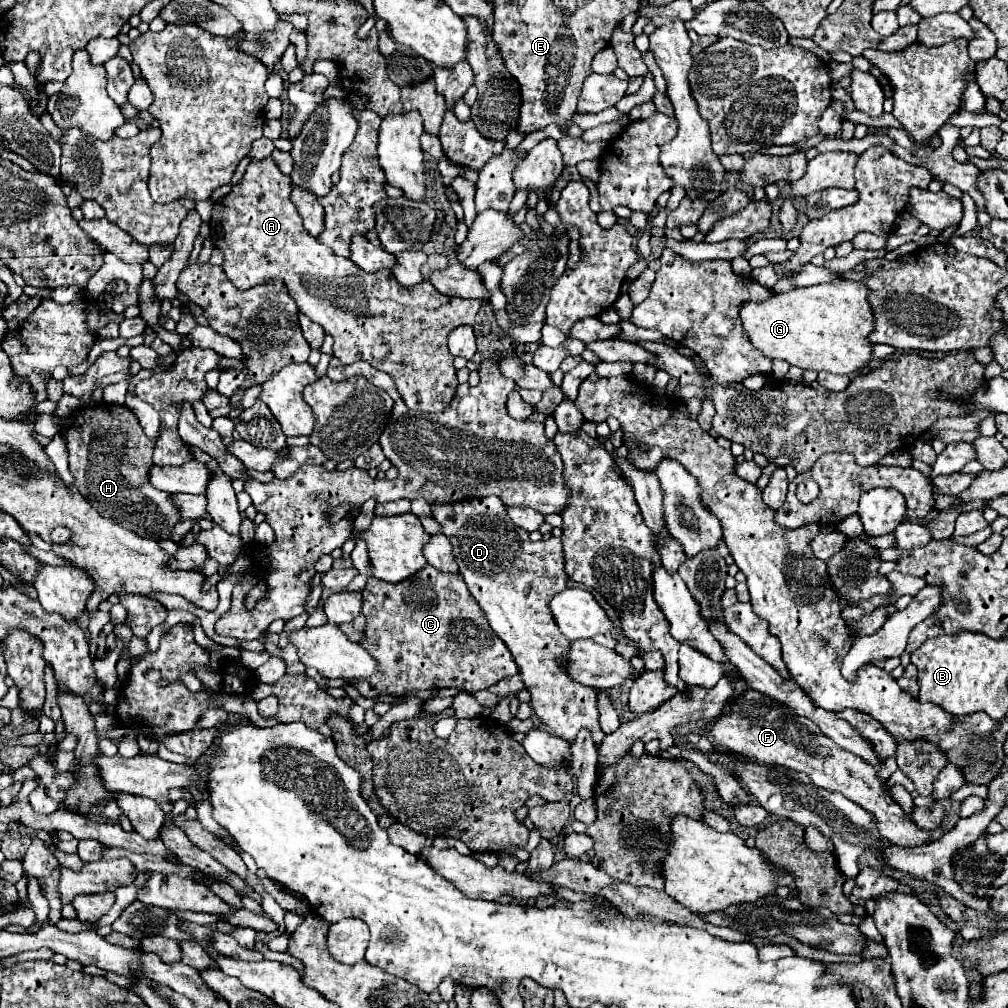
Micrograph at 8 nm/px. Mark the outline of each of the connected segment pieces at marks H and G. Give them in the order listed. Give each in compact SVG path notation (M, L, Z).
M106 402L100 406L82 406L68 416L60 432L68 444L74 488L80 490L80 494L84 494L88 502L92 502L92 506L100 512L100 516L120 522L124 528L132 530L134 534L140 534L140 538L152 538L154 542L172 538L174 526L184 518L180 518L180 510L176 510L172 494L154 490L154 486L148 482L148 468L154 466L152 452L154 452L156 440L148 440L138 418L126 406L106 404Z
M836 278L826 284L794 288L790 292L772 290L770 298L764 302L748 300L740 304L740 318L750 342L768 358L786 360L790 366L798 366L802 370L818 370L818 372L826 370L832 374L852 374L858 368L864 368L872 358L872 344L868 340L868 334L874 330L874 322L872 322L872 312L866 296L868 296L868 288L864 284L846 278Z

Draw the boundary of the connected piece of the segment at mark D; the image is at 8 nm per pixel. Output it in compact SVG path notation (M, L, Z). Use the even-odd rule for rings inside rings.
M496 496L456 504L434 504L432 512L434 520L442 526L442 534L446 534L454 546L454 558L470 594L484 610L490 628L512 652L520 676L532 694L530 704L540 722L566 742L574 742L580 730L588 730L598 748L606 734L600 728L596 690L568 678L562 666L566 666L564 654L568 654L572 640L560 634L548 610L548 602L556 592L564 590L568 582L560 538L552 536L532 542L526 530L510 522L506 506Z

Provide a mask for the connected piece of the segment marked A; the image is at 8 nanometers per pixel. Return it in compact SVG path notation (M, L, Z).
M268 156L264 162L250 162L240 184L215 202L210 240L224 254L222 268L230 282L248 290L280 278L300 312L334 338L334 356L342 364L366 360L388 372L412 410L446 410L458 386L454 356L446 344L448 334L462 324L474 326L482 302L440 294L426 280L406 290L392 278L390 270L372 274L360 270L352 260L336 256L304 230L290 192L290 176L282 174Z

